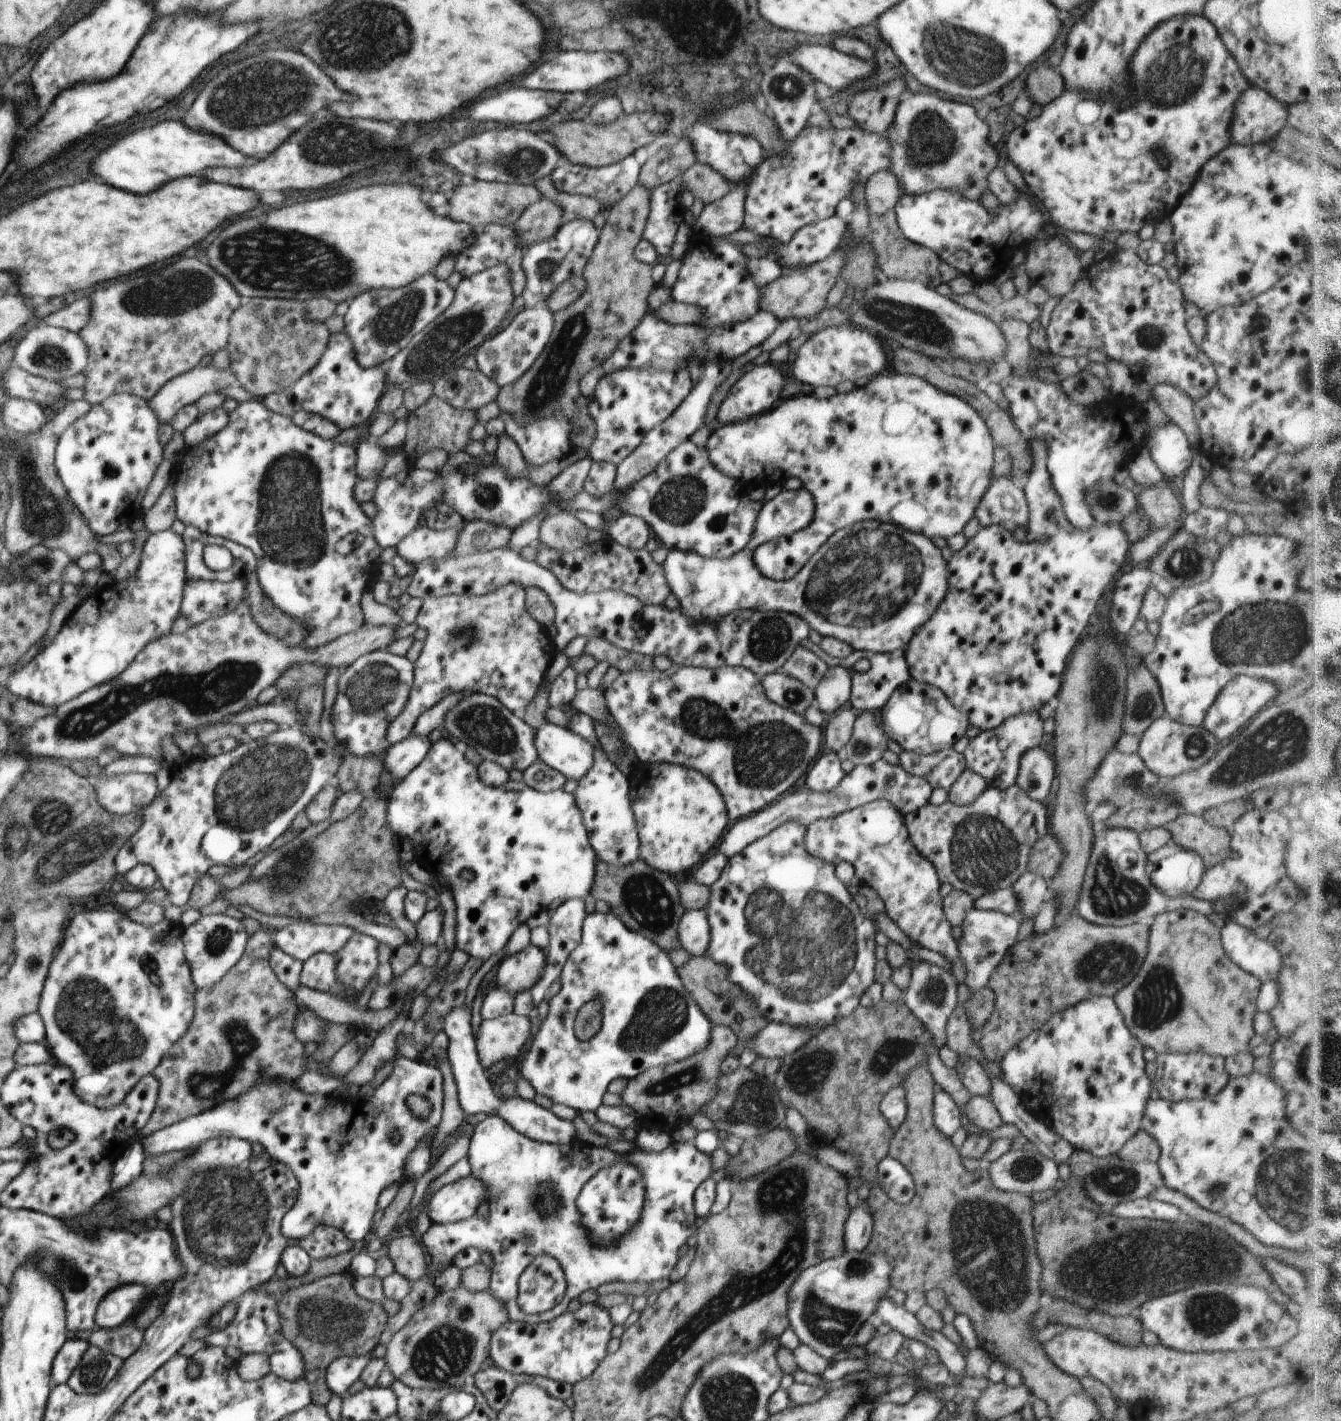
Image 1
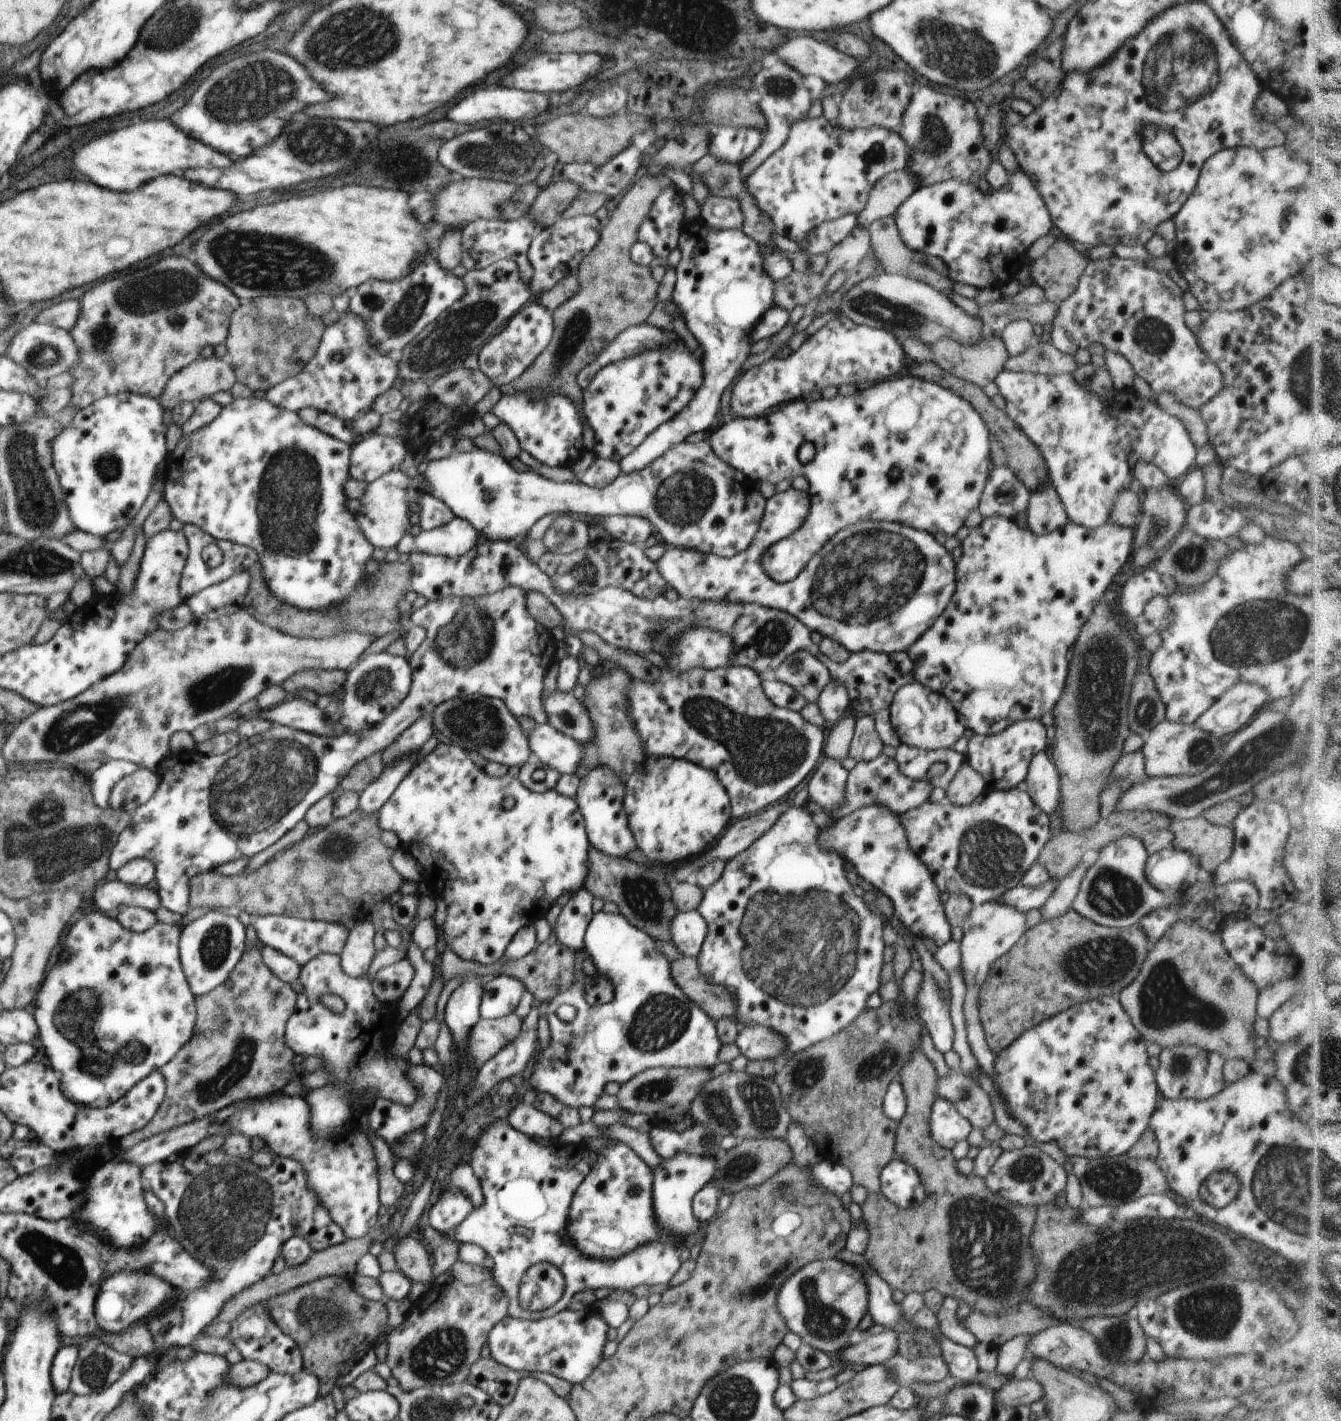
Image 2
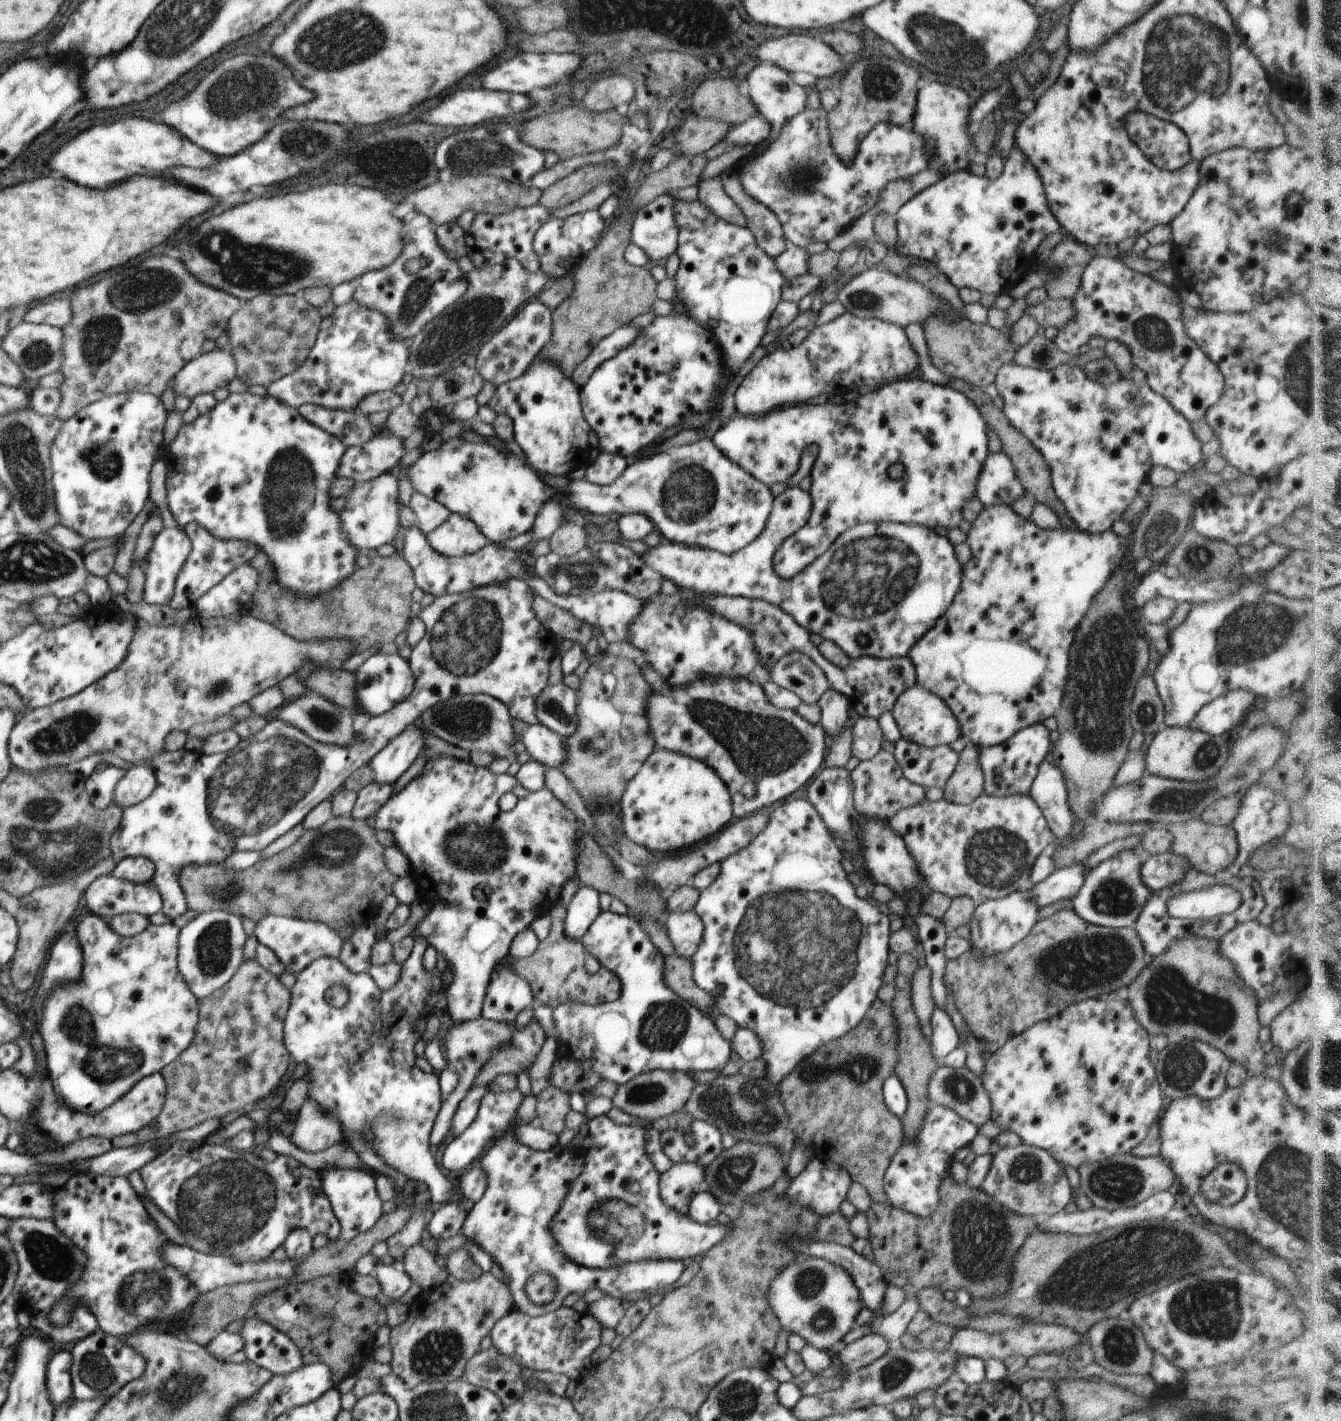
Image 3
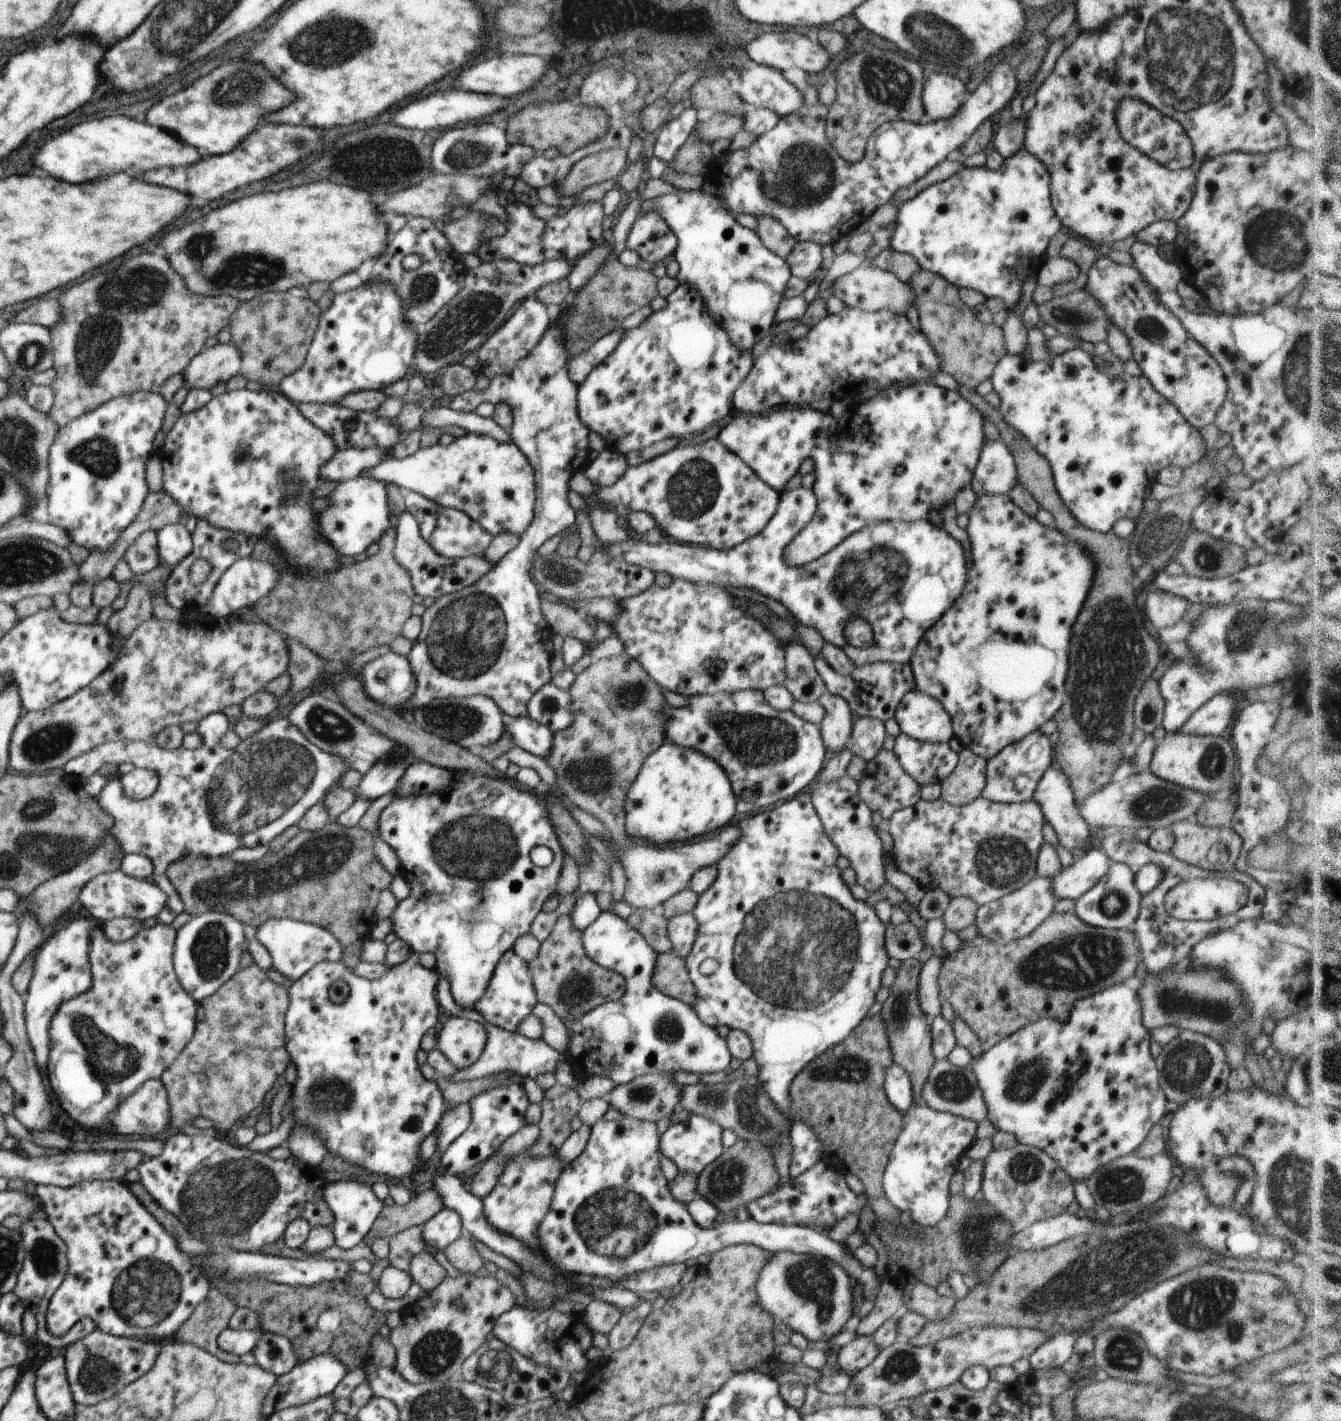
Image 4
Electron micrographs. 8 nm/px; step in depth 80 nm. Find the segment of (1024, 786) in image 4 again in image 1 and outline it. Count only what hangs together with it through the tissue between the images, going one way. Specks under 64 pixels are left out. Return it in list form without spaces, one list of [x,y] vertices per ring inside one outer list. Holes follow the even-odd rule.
[[[1038,711],[1023,712],[1005,718],[995,729],[980,732],[969,740],[963,755],[968,769],[983,776],[988,786],[1007,789],[1015,784],[1018,763],[1022,754],[1033,746],[1039,746],[1044,736],[1043,720]]]

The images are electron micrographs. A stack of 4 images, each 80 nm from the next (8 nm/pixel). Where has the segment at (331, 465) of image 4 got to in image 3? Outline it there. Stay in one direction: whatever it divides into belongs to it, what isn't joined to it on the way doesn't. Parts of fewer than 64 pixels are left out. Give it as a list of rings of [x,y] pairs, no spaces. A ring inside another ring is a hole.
[[[380,432],[365,443],[346,449],[337,477],[358,483],[372,480],[382,473],[395,470],[404,452],[403,439]]]

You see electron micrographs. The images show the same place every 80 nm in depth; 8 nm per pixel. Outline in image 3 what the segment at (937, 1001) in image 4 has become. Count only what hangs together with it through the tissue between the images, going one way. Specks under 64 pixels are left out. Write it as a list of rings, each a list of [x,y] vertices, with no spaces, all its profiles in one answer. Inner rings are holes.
[[[925,965],[918,968],[912,975],[911,980],[911,999],[914,1012],[916,1013],[919,1026],[923,1035],[927,1038],[928,1042],[931,1040],[931,1016],[934,1007],[934,999],[930,991],[930,975],[931,971]]]

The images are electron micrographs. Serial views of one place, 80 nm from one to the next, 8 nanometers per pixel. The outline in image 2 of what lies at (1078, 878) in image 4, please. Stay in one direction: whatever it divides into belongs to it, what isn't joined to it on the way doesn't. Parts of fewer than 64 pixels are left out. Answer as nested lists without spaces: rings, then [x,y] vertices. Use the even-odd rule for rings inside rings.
[[[1049,878],[1046,883],[1039,887],[1023,887],[1022,885],[1018,885],[1002,893],[1001,897],[997,898],[997,902],[1014,907],[1023,913],[1027,913],[1032,908],[1041,909],[1059,882],[1057,879]]]

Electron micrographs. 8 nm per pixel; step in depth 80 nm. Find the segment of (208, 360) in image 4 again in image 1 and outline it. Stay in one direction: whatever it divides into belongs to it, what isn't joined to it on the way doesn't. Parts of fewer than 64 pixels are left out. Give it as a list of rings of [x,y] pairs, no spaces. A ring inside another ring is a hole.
[[[212,365],[198,366],[169,380],[148,401],[162,423],[169,422],[188,404],[194,404],[204,394],[216,392],[230,385],[230,370],[220,371]]]

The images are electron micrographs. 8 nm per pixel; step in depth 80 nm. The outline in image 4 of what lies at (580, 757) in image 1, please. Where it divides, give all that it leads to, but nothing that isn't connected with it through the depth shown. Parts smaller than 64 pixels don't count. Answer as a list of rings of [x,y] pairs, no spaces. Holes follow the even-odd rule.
[[[518,717],[510,722],[508,732],[515,746],[534,756],[547,759],[553,746],[553,733],[546,725],[528,717]]]

